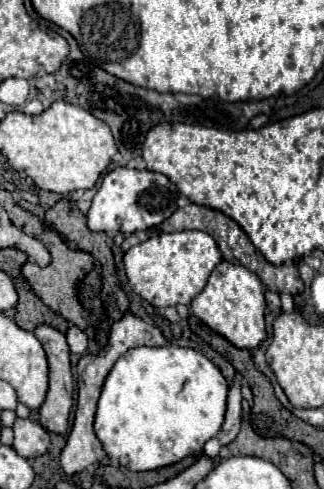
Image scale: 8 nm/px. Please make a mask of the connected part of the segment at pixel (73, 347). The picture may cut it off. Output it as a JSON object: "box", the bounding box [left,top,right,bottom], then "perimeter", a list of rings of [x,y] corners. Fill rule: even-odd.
{"box":[65,326,87,354],"perimeter":[[[69,326],[69,330],[67,330],[65,336],[67,336],[69,350],[73,354],[85,354],[85,350],[87,350],[87,336],[77,326]]]}

